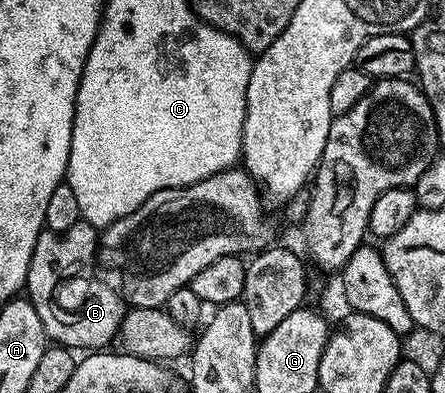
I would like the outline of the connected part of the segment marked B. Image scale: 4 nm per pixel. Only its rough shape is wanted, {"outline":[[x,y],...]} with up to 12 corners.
{"outline":[[42,231],[27,298],[50,341],[105,350],[127,305],[99,232]]}

